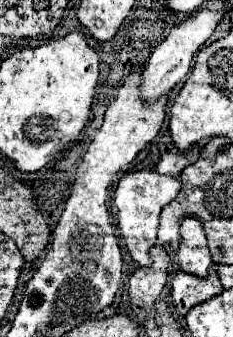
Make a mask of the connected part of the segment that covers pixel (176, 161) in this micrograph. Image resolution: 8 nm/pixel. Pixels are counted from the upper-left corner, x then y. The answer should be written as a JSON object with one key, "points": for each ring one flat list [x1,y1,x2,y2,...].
{"points":[[165,153,157,163,157,171,171,177,179,177,187,165,189,165,189,159,185,153]]}

